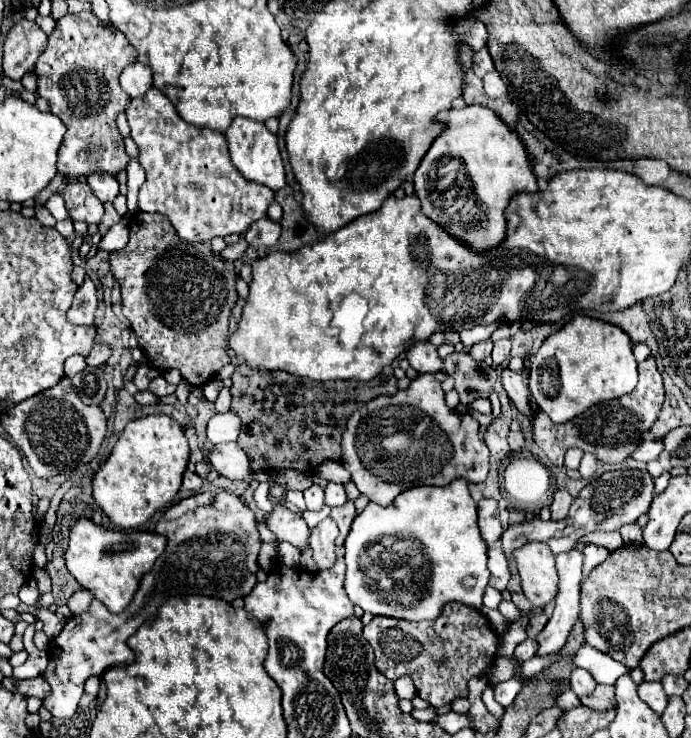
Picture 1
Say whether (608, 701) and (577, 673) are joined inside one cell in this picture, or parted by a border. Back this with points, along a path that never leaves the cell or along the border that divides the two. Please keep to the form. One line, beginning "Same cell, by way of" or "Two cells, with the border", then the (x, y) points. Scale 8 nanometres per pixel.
Two cells, with the border (579, 697), (589, 696), (590, 694), (592, 694), (592, 692), (594, 692), (594, 690), (596, 689), (597, 684)

